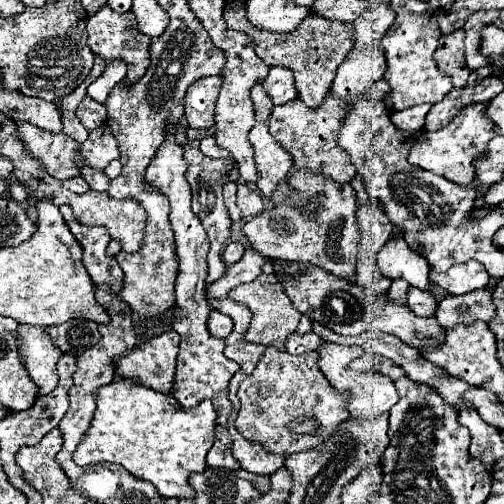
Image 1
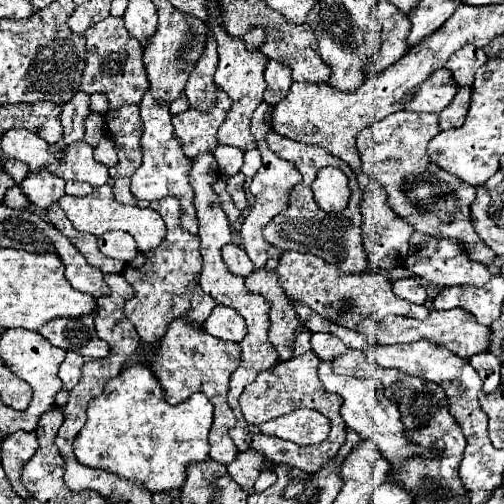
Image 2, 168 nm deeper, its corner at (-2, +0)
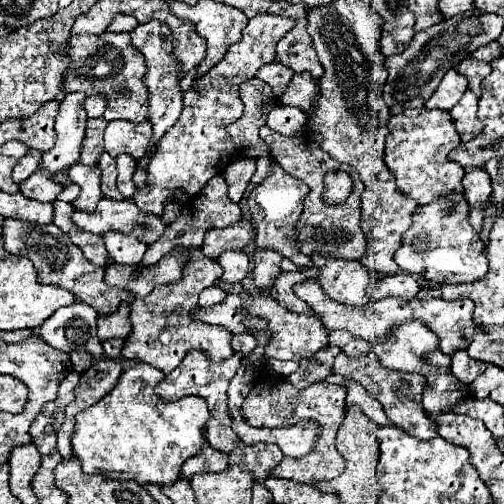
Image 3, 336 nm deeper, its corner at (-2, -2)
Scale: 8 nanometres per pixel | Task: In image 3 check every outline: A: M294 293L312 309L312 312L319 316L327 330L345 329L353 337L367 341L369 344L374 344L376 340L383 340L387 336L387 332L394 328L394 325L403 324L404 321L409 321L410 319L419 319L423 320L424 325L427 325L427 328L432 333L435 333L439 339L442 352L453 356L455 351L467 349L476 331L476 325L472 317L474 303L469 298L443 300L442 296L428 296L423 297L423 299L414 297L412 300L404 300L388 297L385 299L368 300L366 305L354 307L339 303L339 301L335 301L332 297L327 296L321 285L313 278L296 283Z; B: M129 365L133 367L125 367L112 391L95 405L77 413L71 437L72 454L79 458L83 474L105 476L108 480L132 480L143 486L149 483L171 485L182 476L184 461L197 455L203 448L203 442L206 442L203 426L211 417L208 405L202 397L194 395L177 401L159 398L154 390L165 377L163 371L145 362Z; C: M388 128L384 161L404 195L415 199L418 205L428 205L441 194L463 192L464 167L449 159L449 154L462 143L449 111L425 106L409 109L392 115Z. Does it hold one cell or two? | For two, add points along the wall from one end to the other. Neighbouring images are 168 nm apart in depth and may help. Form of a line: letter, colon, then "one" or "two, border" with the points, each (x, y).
A: one
B: one
C: one

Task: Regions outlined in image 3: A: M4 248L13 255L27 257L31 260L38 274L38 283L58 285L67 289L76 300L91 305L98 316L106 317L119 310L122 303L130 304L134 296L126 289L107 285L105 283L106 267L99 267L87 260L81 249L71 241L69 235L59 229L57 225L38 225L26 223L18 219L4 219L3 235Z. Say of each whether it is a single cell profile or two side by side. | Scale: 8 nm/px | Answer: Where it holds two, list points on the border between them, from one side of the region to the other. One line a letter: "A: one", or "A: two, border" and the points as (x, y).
A: one

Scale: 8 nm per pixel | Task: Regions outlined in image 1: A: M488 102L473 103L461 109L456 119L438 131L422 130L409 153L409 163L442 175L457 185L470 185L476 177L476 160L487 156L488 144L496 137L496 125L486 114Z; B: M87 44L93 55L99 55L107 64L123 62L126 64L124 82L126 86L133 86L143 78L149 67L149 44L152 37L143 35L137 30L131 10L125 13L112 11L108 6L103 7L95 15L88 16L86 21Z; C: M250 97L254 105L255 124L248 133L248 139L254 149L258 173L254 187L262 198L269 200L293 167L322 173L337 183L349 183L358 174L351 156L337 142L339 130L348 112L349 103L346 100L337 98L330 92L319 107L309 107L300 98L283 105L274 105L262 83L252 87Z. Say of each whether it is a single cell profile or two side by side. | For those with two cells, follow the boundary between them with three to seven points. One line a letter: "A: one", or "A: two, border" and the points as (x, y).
A: one
B: one
C: two, border (274, 105), (268, 119), (267, 129), (292, 157), (293, 166)

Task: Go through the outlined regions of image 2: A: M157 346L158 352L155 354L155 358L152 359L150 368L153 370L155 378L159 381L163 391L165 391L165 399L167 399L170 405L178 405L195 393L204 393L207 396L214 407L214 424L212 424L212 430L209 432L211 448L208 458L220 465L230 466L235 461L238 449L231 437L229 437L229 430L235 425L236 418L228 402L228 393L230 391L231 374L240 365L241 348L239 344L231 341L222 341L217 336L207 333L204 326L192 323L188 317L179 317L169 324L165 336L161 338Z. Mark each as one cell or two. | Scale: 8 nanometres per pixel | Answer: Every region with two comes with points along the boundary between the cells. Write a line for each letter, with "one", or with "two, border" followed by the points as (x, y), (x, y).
A: one

